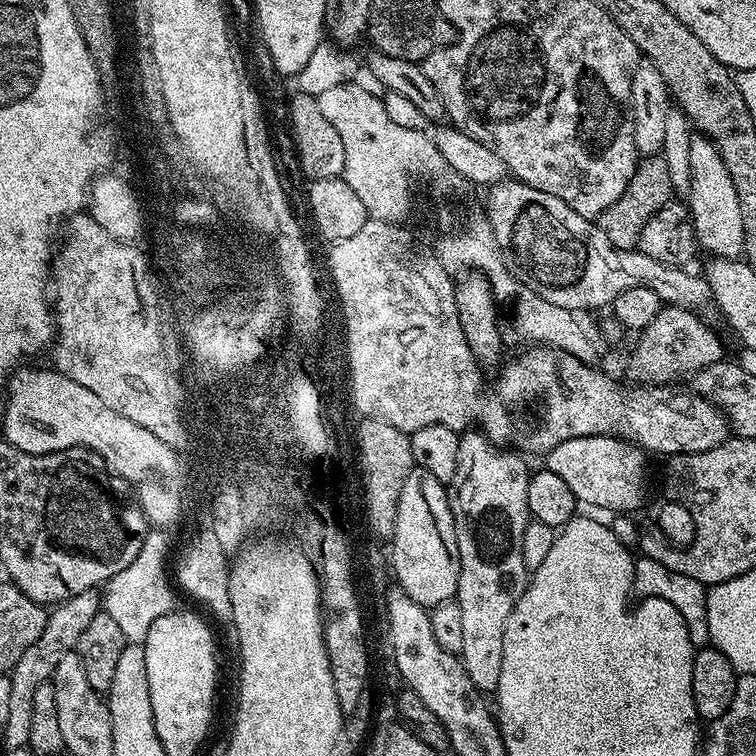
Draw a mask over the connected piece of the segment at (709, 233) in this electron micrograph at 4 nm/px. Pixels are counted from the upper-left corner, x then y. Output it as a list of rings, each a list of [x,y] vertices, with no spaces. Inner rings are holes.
[[[693,135],[688,144],[688,176],[692,181],[688,184],[686,203],[692,213],[692,229],[696,231],[696,243],[704,248],[712,258],[736,258],[744,250],[744,231],[742,230],[742,214],[738,210],[738,194],[734,194],[734,182],[730,182],[730,174],[726,174],[726,162],[722,162],[722,154],[705,136]]]

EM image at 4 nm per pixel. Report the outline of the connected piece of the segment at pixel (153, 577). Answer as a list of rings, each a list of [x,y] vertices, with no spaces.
[[[156,528],[149,531],[148,536],[142,544],[142,550],[140,550],[138,556],[134,558],[134,562],[125,568],[125,570],[119,571],[118,574],[105,585],[102,594],[103,611],[114,618],[114,622],[117,622],[118,626],[122,629],[125,641],[128,641],[129,643],[143,643],[146,634],[149,633],[150,626],[152,626],[158,618],[175,609],[175,589],[170,577],[170,568],[169,572],[167,568],[168,554],[170,552],[170,538],[168,535],[170,534],[165,529]]]

